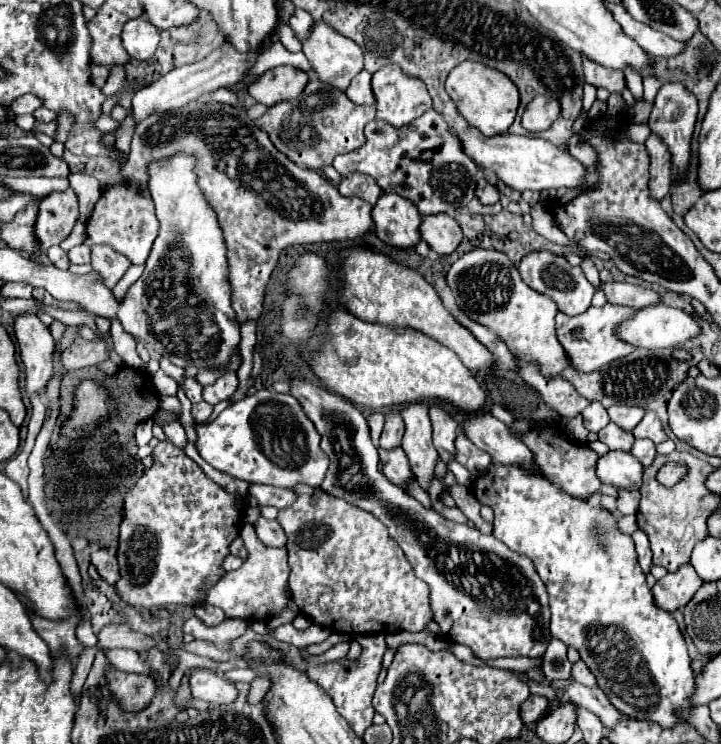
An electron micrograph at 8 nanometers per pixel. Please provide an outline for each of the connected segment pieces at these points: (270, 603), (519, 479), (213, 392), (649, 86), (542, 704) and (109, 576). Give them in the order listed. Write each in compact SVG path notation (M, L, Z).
M243 523L243 543L247 549L247 559L241 569L227 573L213 589L207 593L207 603L223 609L227 619L243 619L247 623L267 623L271 617L277 617L283 609L289 607L289 565L287 551L261 545L259 537L255 537L255 529L251 523Z
M489 465L487 475L473 483L473 495L495 513L493 535L509 549L527 555L543 579L551 605L551 635L567 647L575 647L581 659L597 677L599 689L619 709L625 719L653 721L661 727L685 723L679 711L693 709L689 701L695 689L695 673L687 655L685 639L671 613L655 605L653 593L637 563L633 539L615 527L615 515L587 501L567 495L539 473L515 465Z
M227 371L213 385L203 387L203 401L207 401L209 405L217 405L219 401L225 401L225 399L233 397L235 391L237 391L237 387L239 387L237 373Z
M655 73L643 79L644 99L653 104L658 90L666 83L663 83Z
M531 695L523 705L521 705L521 719L525 723L533 723L537 719L541 719L545 713L549 713L549 703L545 697L539 695Z
M95 549L91 553L91 563L97 567L99 575L103 581L107 581L109 585L115 585L119 581L119 565L117 565L117 557L115 553L107 551L107 549Z

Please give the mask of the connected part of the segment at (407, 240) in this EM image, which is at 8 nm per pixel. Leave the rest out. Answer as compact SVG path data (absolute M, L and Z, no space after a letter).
M383 193L373 207L373 221L377 237L393 247L409 249L421 241L419 225L423 215L405 197Z

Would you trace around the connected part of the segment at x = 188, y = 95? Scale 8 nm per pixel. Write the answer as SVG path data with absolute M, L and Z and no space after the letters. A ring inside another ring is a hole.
M223 43L219 49L215 49L209 57L205 57L199 63L193 65L185 65L179 69L169 71L165 77L161 77L159 81L151 83L149 87L137 91L133 95L133 117L139 123L141 119L149 117L153 111L169 111L169 109L177 109L205 93L211 93L219 87L233 87L237 81L241 81L241 77L245 75L245 71L255 63L255 57L249 55L241 55L237 53L229 43Z

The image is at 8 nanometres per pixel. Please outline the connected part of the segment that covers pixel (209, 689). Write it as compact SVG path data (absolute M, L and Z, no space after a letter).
M197 669L191 675L191 693L213 705L227 705L237 699L237 687L209 669Z

